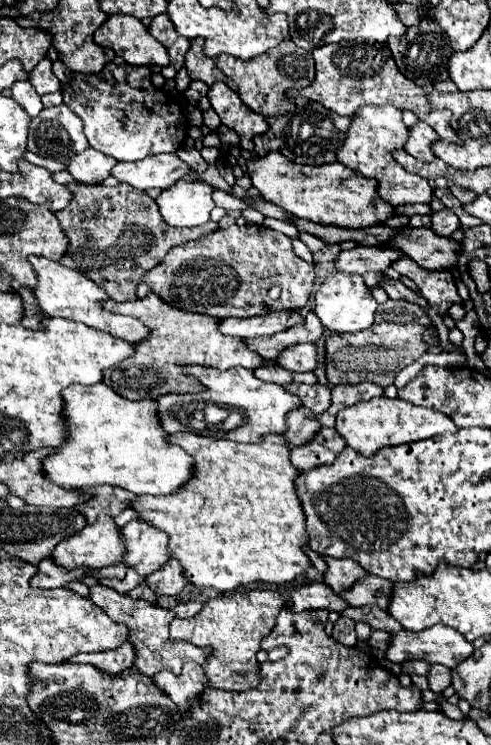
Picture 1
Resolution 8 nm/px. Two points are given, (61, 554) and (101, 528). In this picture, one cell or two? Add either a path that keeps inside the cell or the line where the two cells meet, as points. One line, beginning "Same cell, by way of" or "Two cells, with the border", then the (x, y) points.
Same cell, by way of (61, 548)

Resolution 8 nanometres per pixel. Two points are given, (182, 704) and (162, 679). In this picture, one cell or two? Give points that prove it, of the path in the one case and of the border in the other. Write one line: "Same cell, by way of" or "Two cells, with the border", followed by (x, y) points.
Same cell, by way of (175, 690)

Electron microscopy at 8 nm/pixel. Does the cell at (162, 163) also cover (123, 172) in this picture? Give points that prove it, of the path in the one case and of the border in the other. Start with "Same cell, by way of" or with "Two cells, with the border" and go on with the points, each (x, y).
Same cell, by way of (143, 171)

